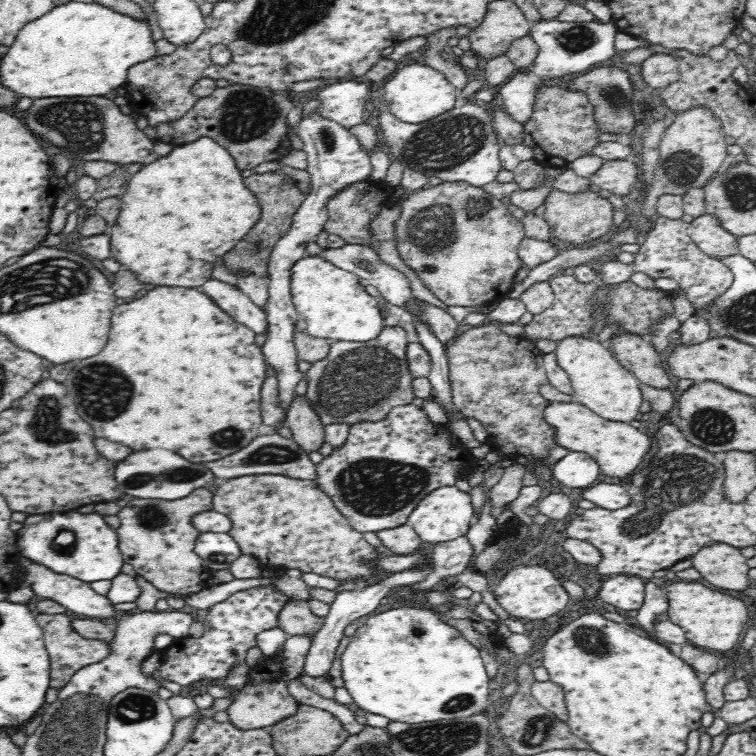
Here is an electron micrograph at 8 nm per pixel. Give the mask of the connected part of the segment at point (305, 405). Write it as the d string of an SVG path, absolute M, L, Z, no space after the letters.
M306 394L295 396L295 399L290 403L284 425L290 428L293 439L307 454L318 452L325 442L325 426L320 417L316 415L316 411L312 409L312 405L308 403Z

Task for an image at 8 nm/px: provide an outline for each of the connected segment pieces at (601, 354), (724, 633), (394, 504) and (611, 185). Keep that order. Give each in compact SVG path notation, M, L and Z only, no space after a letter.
M569 337L557 342L555 354L558 366L570 378L574 402L587 406L598 416L610 421L629 423L639 418L640 404L644 402L641 383L616 361L607 344L588 338Z
M690 580L672 583L666 586L666 591L669 604L666 613L669 621L682 627L689 644L720 653L737 646L748 620L748 610L743 601Z
M413 403L395 406L382 420L356 423L349 428L348 440L333 448L332 454L315 464L317 487L327 494L336 508L348 519L358 532L376 532L391 529L407 522L409 514L418 502L432 490L455 484L457 474L466 476L474 468L475 460L465 447L460 445L447 425L435 424L423 407Z
M606 161L589 176L594 189L608 190L617 196L632 192L637 180L638 164L631 161Z

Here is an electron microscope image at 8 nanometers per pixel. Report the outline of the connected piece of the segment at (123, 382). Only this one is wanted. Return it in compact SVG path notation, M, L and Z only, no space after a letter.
M160 286L150 290L146 296L116 306L114 314L112 314L112 328L110 328L110 340L106 344L106 348L92 356L86 358L82 362L75 362L74 368L66 381L63 383L67 388L68 394L74 398L76 408L80 410L80 416L94 428L96 438L106 438L112 442L120 442L130 446L132 450L152 450L152 448L166 448L166 450L174 450L180 456L184 456L190 462L212 462L212 460L220 460L232 452L224 452L224 450L242 450L244 446L248 446L254 438L260 436L260 426L262 426L263 418L260 415L260 393L264 380L267 378L267 363L263 356L263 351L256 344L256 334L244 324L236 322L232 316L224 314L224 310L220 310L206 294L192 290L192 288L172 288L172 286Z

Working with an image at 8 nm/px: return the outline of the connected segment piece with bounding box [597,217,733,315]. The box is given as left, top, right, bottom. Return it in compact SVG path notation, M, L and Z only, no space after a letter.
M658 217L644 244L633 254L634 262L626 264L619 260L606 261L598 270L597 280L605 284L618 284L630 280L636 272L647 274L654 280L670 278L676 280L679 290L684 290L684 296L696 309L695 314L702 315L714 302L714 298L728 290L733 282L733 274L722 261L704 254L698 245L694 244L687 233L688 227L689 223L682 219Z

